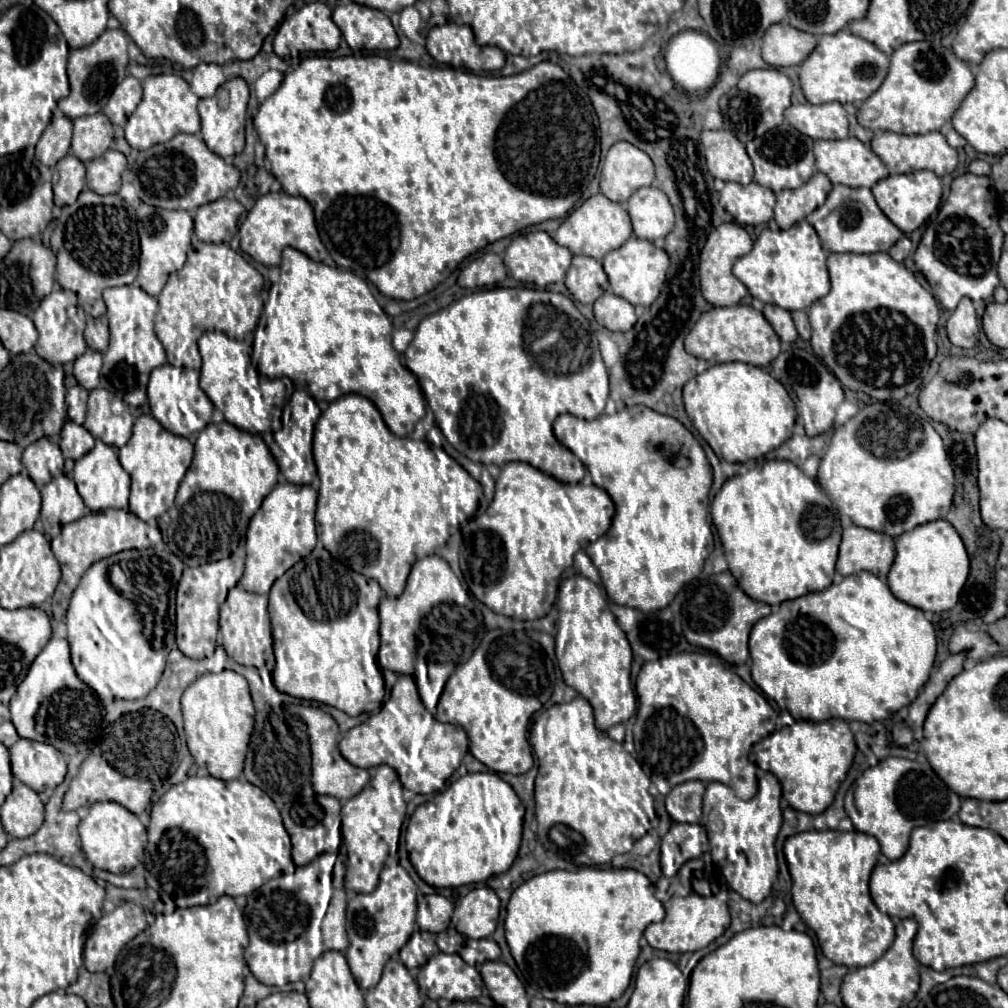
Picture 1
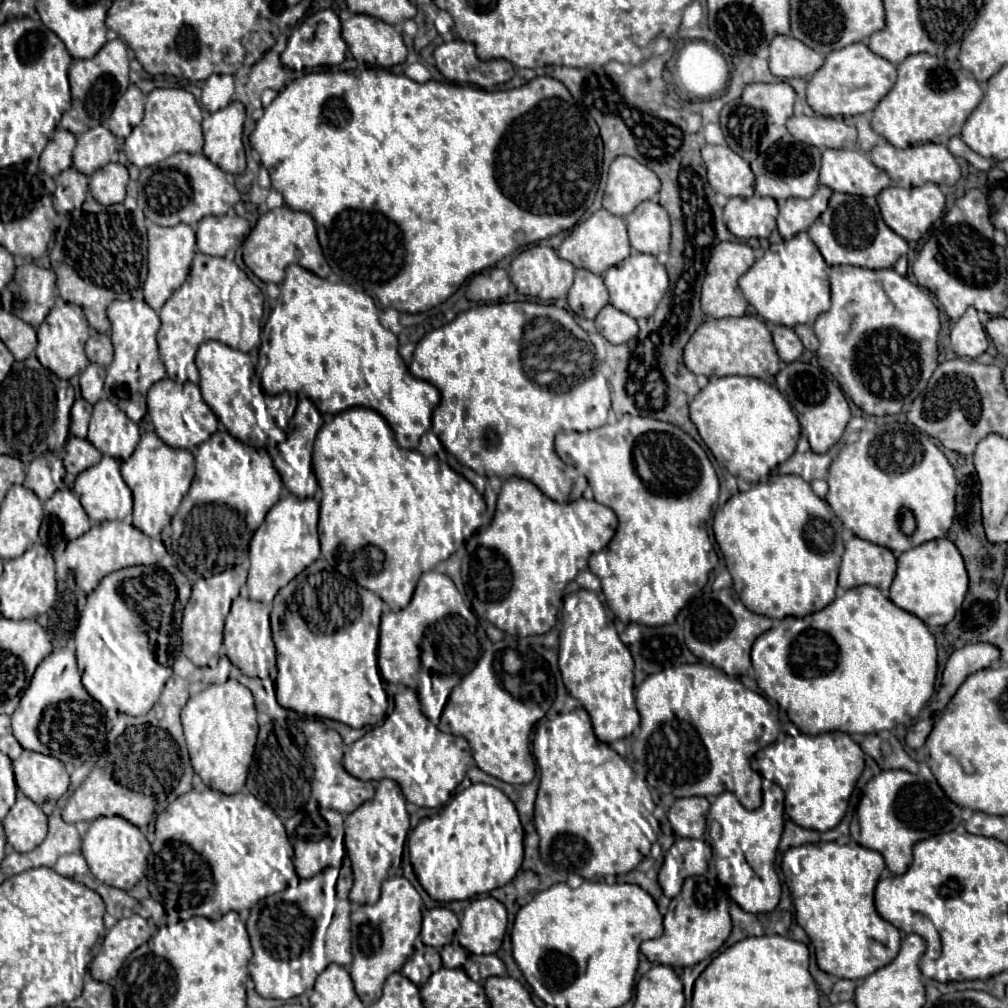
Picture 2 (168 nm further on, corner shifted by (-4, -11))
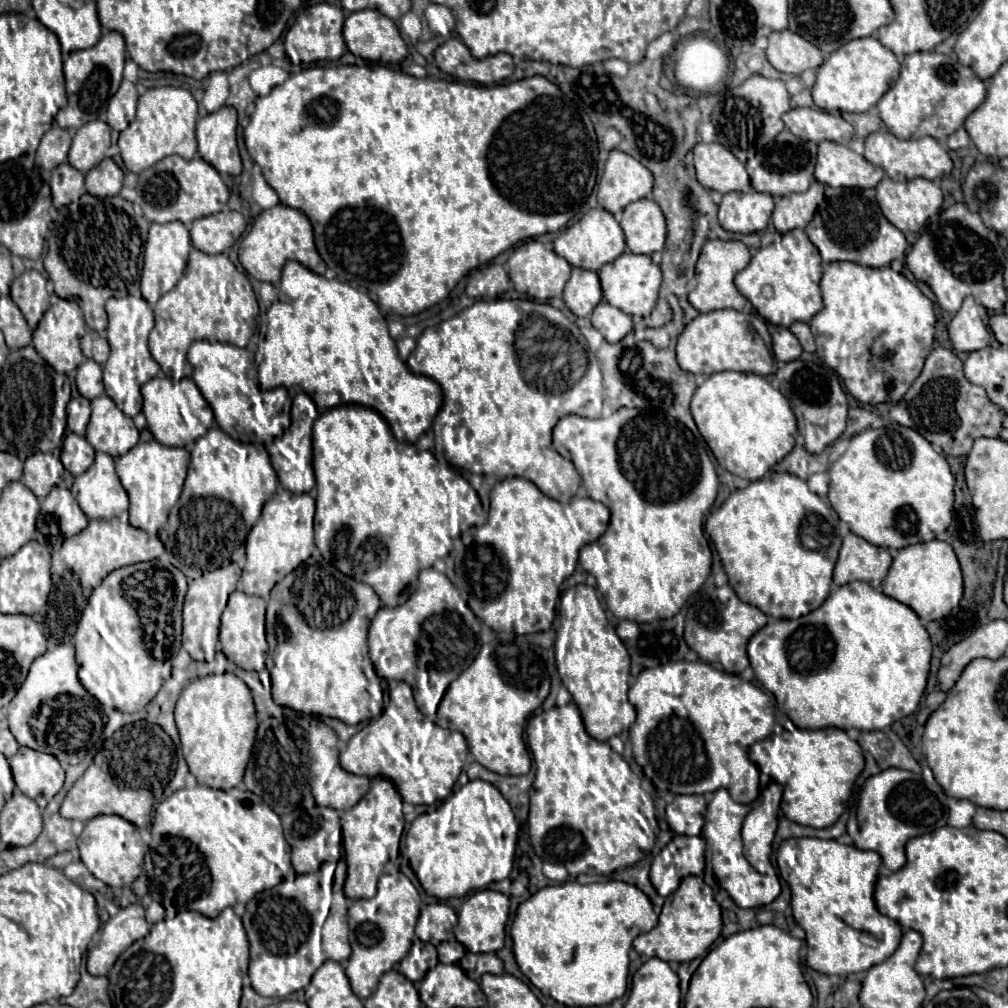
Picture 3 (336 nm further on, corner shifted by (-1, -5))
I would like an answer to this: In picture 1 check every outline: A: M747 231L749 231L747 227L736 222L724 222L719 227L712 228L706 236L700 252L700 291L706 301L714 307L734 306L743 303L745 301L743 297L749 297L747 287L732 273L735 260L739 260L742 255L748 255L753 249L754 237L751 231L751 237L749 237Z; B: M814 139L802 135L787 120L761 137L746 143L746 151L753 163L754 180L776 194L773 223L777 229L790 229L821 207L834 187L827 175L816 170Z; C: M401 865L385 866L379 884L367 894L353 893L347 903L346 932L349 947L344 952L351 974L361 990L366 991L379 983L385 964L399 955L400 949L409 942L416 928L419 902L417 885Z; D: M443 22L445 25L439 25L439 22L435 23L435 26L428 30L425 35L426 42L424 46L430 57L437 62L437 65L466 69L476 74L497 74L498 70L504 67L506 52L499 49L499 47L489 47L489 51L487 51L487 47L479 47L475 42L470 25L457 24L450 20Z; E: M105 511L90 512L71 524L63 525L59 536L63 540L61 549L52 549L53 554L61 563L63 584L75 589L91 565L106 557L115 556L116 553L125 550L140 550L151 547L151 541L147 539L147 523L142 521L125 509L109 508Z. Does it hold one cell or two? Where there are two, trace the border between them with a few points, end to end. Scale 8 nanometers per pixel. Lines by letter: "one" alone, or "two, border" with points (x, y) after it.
A: one
B: two, border (816, 170), (804, 184), (797, 188), (784, 188), (776, 194)
C: one
D: one
E: one

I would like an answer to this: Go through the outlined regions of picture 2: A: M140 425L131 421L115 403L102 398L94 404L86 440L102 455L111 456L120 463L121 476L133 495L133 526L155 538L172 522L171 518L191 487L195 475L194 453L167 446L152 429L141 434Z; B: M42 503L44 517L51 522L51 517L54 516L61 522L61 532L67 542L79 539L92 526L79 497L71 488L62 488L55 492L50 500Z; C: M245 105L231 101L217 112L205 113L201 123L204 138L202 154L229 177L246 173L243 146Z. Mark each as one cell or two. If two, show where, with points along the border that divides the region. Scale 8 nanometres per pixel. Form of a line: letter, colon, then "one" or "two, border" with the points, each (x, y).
A: two, border (141, 434), (137, 447), (129, 457), (120, 463)
B: one
C: one

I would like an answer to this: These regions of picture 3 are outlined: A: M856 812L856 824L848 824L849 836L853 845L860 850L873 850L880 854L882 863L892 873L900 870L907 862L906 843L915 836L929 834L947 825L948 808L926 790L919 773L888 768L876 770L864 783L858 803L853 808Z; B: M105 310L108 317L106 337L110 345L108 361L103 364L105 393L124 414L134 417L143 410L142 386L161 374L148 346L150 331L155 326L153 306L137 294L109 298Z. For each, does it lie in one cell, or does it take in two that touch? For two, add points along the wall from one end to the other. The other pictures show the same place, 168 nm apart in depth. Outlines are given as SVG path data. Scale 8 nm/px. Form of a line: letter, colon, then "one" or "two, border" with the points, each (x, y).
A: one
B: one

